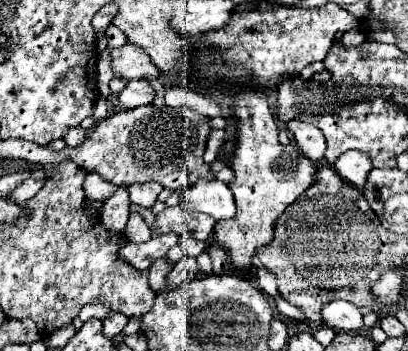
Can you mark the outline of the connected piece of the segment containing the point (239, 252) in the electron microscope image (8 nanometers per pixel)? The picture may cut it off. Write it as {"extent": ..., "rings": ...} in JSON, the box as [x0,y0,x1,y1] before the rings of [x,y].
{"extent":[213,91,315,271],"rings":[[[241,91],[235,99],[233,111],[239,119],[239,141],[231,159],[234,179],[229,183],[229,189],[235,195],[237,215],[215,223],[213,241],[229,253],[229,259],[239,271],[245,271],[251,267],[251,259],[257,249],[269,245],[273,239],[273,225],[277,217],[315,181],[315,165],[299,149],[285,149],[279,143],[277,123],[263,93]]]}

